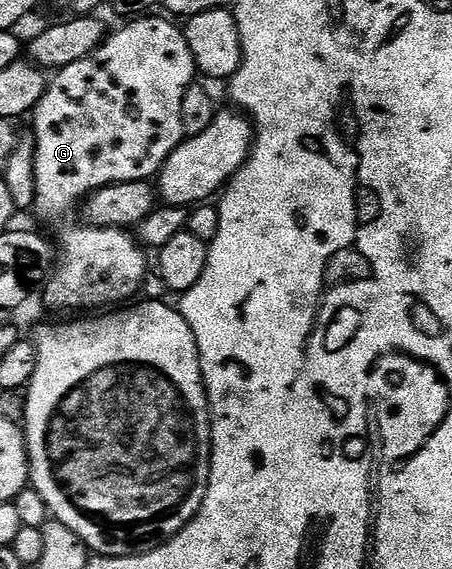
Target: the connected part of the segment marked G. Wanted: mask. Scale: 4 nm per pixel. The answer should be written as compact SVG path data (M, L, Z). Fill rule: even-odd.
M136 17L122 24L120 31L112 30L103 44L89 57L81 61L73 61L65 69L54 72L53 78L47 84L47 92L41 97L41 101L35 107L35 176L37 177L37 197L34 210L40 211L47 219L55 219L66 211L71 211L80 206L92 191L99 191L108 187L111 183L124 183L125 181L154 180L168 157L179 147L185 136L181 125L181 101L185 101L185 93L196 82L197 72L193 53L189 53L189 41L185 41L183 27L170 18L155 19L156 17Z

